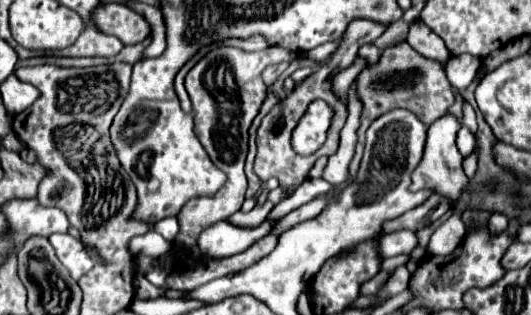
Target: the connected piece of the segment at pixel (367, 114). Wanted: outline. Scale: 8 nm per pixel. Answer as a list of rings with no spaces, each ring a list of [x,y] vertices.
[[[408,42],[388,46],[382,52],[378,64],[374,64],[372,68],[366,68],[358,74],[358,94],[360,94],[360,100],[364,102],[364,110],[362,110],[362,126],[358,130],[356,154],[354,154],[354,160],[350,164],[352,176],[356,174],[356,170],[360,166],[360,160],[364,154],[366,130],[372,124],[372,120],[376,120],[378,116],[382,116],[394,108],[408,108],[428,128],[434,120],[444,116],[446,108],[454,102],[454,90],[446,78],[444,64],[420,56],[416,50],[410,48]]]

